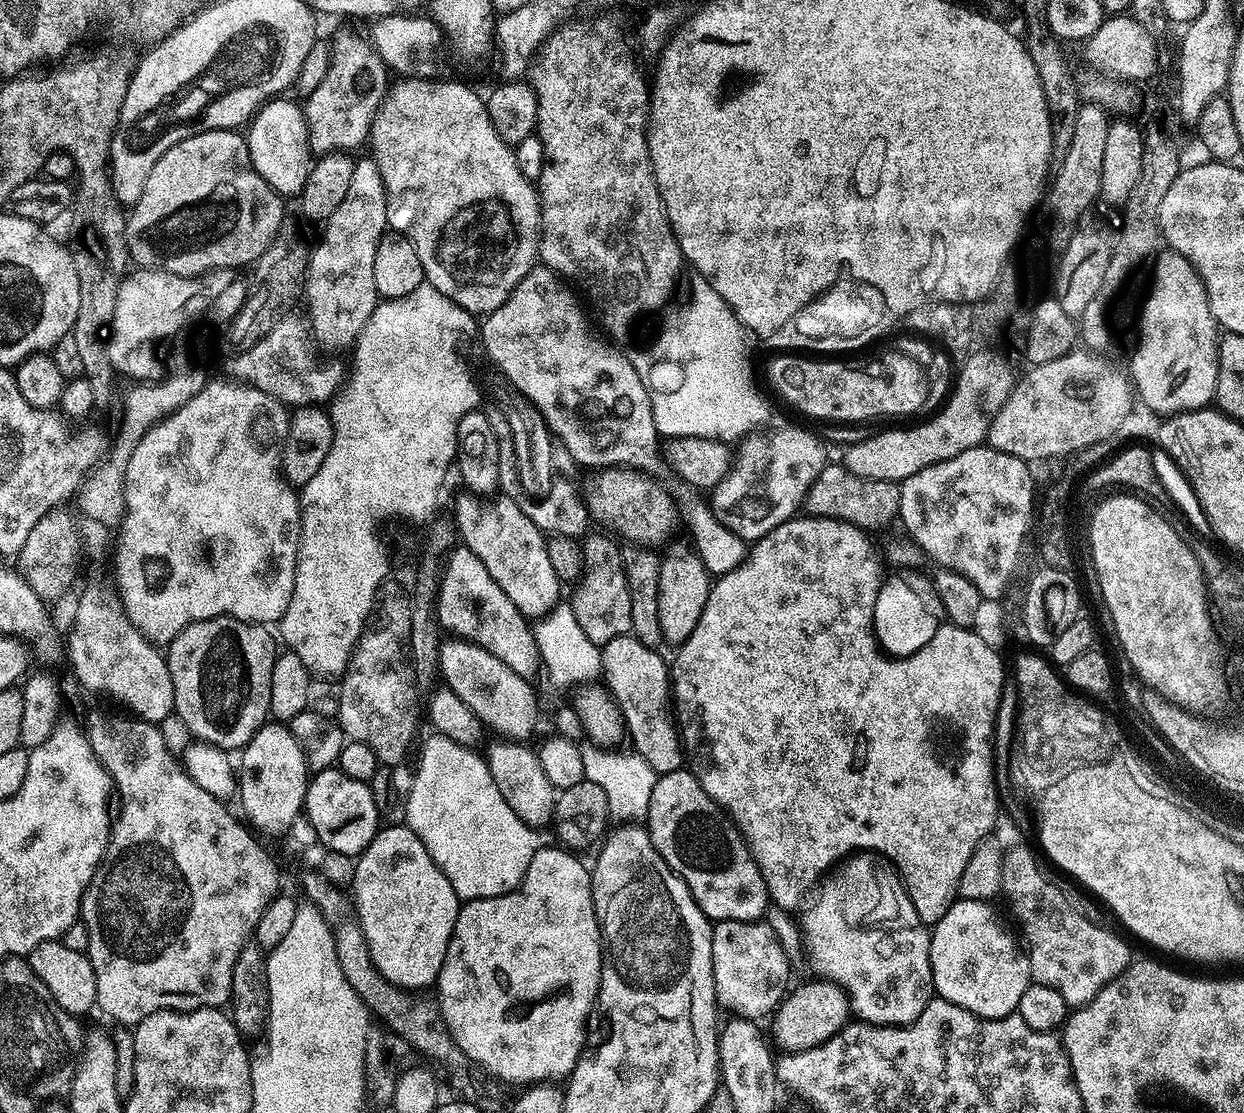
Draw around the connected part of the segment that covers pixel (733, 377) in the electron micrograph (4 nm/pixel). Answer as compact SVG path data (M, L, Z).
M693 275L692 289L688 292L688 304L680 304L664 320L656 341L649 348L634 356L634 363L646 390L650 394L652 413L657 433L661 437L710 438L725 442L743 441L753 435L768 420L768 404L756 389L752 377L752 360L748 357L748 344L744 341L746 329L734 310L710 286L704 276Z

